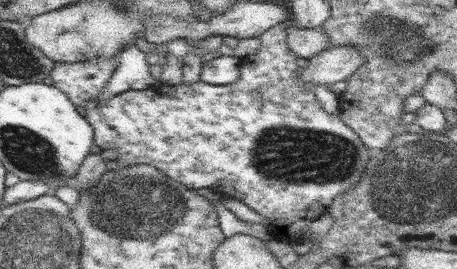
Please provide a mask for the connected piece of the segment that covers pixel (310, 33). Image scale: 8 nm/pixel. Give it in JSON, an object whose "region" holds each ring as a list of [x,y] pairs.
{"region":[[[290,25],[286,28],[286,37],[290,49],[306,59],[330,48],[330,39],[321,26],[301,29]]]}

